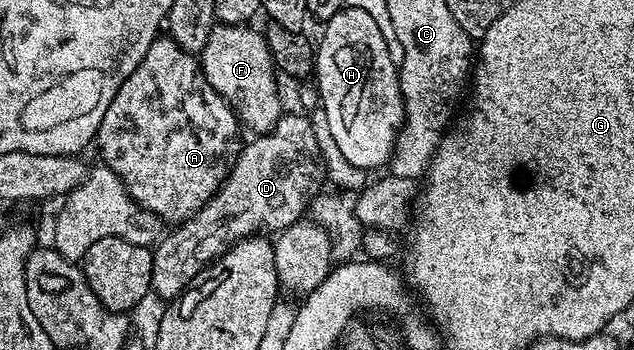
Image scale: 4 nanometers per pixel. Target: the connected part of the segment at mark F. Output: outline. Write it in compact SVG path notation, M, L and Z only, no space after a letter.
M214 24L201 48L199 60L207 83L229 102L238 122L244 128L246 125L250 134L260 135L277 126L277 120L283 115L281 97L277 94L279 70L274 65L264 32L256 33L249 25Z

